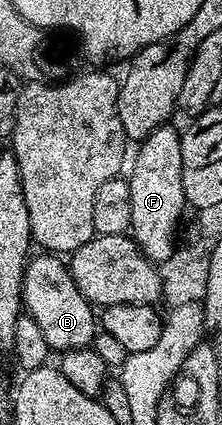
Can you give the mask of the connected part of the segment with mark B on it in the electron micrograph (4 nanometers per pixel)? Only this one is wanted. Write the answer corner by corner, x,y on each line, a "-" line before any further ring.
40,252
40,255
29,257
28,266
24,269
24,283
22,284
22,306
26,313
42,328
46,336
46,344
49,351
63,352
65,350
83,350
93,345
93,338
98,331
98,318
94,313
94,307
78,292
78,288
72,279
71,269
60,262
59,257
48,252

